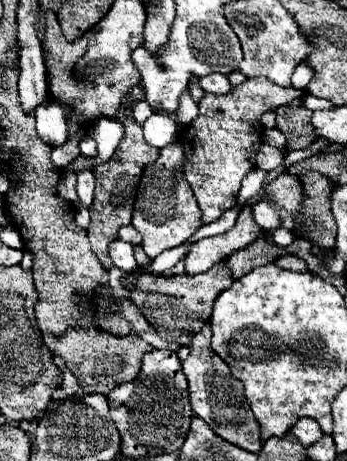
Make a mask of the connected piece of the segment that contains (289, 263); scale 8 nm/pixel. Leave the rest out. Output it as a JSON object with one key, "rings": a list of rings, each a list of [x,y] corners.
{"rings":[[[283,256],[283,258],[275,260],[275,264],[277,264],[277,266],[281,266],[281,268],[287,268],[287,270],[301,270],[301,272],[305,272],[305,270],[307,270],[305,262],[297,260],[295,256]]]}

